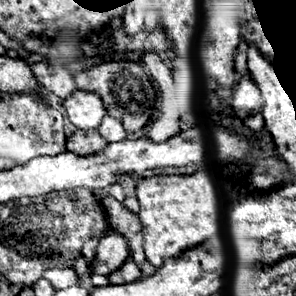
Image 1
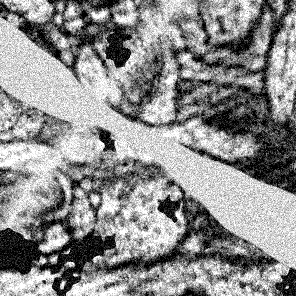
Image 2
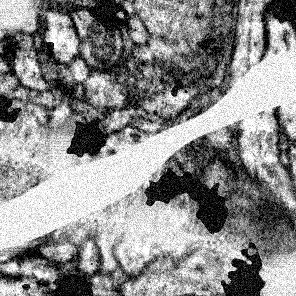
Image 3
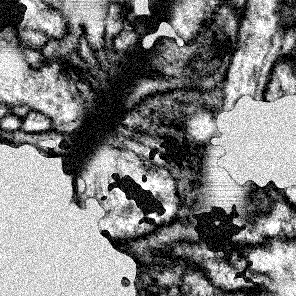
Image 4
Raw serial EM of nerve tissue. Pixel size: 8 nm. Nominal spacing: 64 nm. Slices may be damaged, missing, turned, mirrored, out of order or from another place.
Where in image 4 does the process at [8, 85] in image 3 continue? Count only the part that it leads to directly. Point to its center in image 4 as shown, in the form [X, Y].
[34, 123]

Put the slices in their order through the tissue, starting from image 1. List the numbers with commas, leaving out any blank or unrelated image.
1, 2, 4, 3

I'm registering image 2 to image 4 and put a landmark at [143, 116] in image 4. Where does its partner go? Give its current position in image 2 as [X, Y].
[191, 115]

